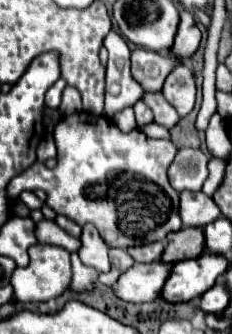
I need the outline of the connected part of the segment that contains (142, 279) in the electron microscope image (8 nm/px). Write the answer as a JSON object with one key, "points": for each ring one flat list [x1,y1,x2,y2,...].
{"points":[[155,261,147,265,135,263,129,271,121,275,121,279,115,285,115,295,123,301,131,303,145,303,161,297,163,285,167,277,171,275,171,263]]}

